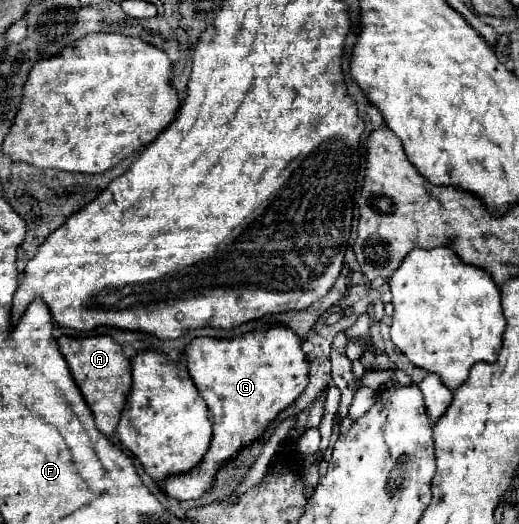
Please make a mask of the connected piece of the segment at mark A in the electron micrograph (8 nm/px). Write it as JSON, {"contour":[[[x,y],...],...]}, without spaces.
{"contour":[[[62,336],[58,340],[58,346],[62,348],[62,356],[68,362],[70,374],[74,382],[78,384],[84,400],[88,402],[94,418],[96,418],[96,428],[110,436],[120,420],[122,408],[126,404],[126,398],[130,394],[130,360],[124,356],[122,346],[114,342],[110,336],[92,336],[92,338],[66,338]]]}

